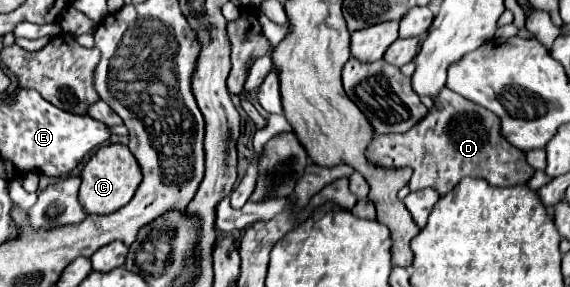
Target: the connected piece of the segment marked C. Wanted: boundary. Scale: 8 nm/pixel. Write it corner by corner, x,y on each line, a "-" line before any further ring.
107,144
101,146
85,164
81,172
81,186
77,198
85,214
99,214
99,216
113,214
125,204
129,204
139,182
141,182
141,170
139,164
135,162
135,156
129,152
129,148
121,144

